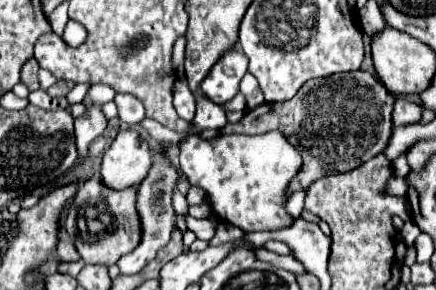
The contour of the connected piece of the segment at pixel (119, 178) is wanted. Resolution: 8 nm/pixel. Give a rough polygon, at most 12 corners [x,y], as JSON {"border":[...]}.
{"border":[[122,129],[104,153],[106,187],[142,183],[154,159],[148,141]]}

